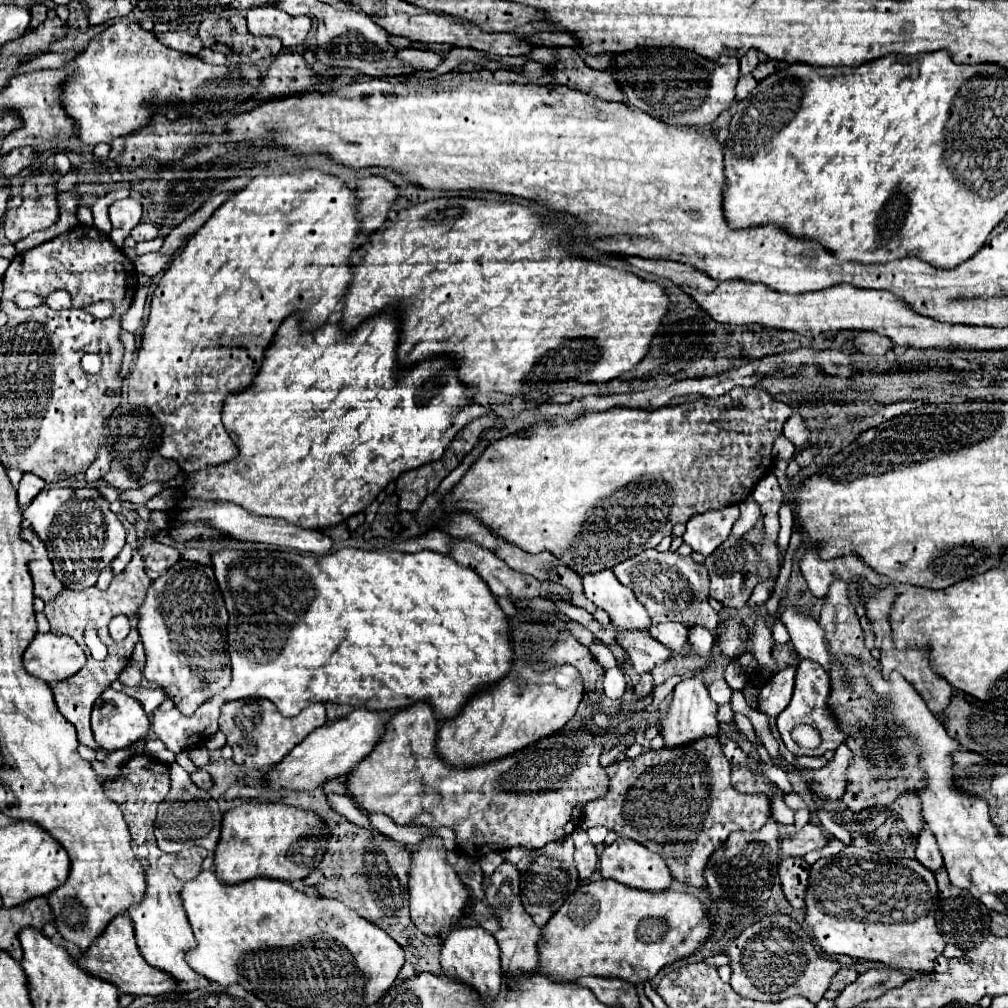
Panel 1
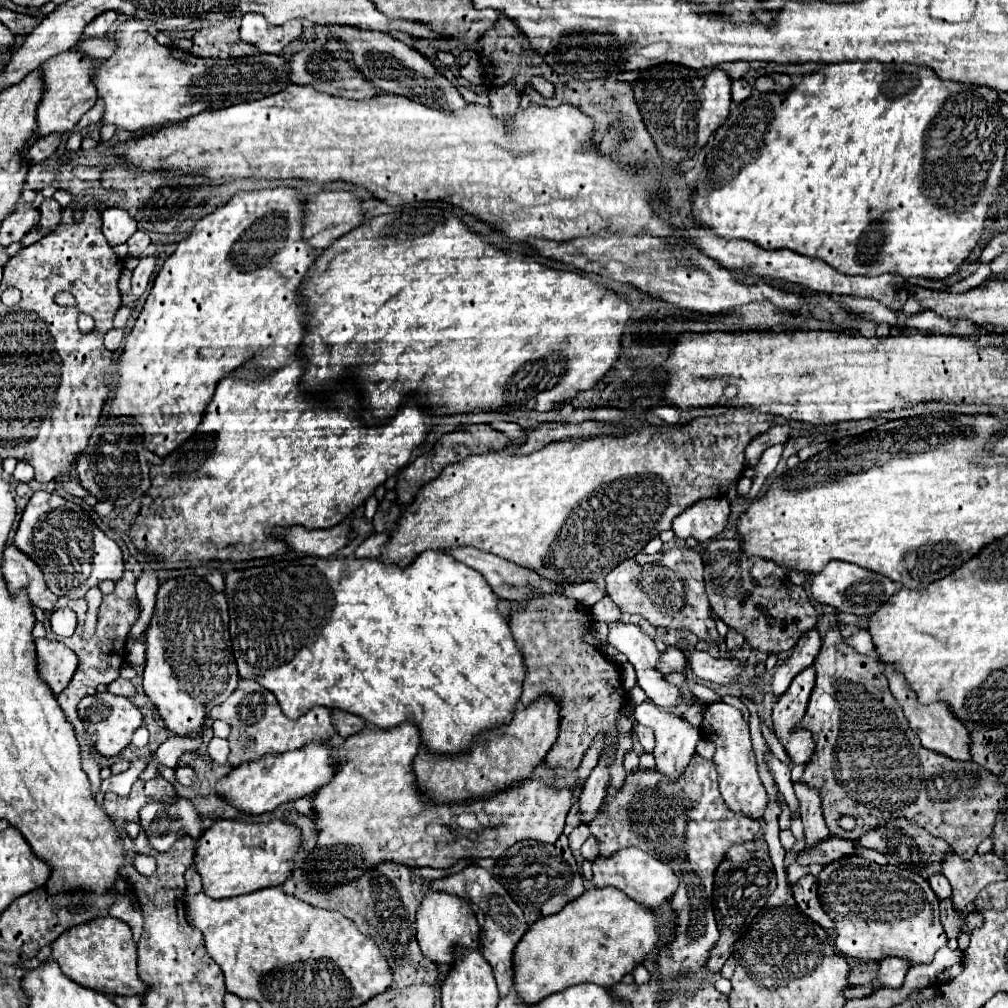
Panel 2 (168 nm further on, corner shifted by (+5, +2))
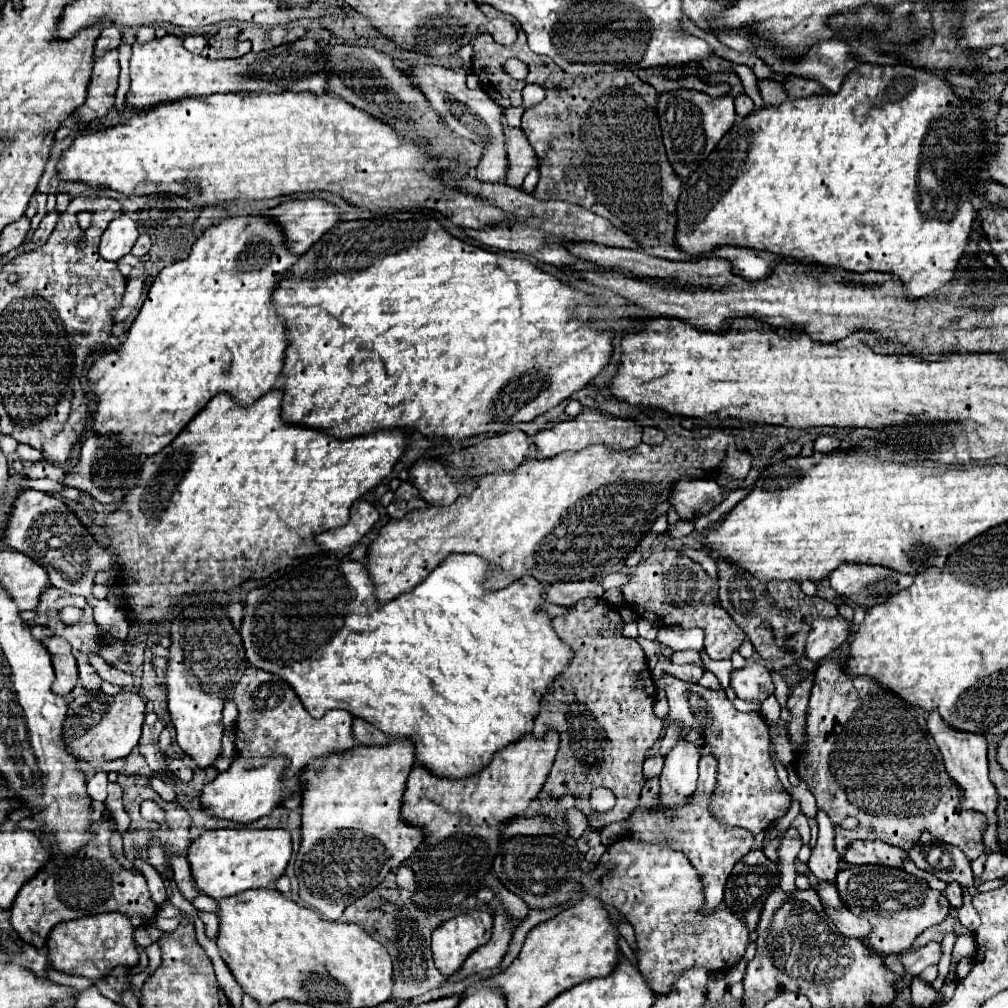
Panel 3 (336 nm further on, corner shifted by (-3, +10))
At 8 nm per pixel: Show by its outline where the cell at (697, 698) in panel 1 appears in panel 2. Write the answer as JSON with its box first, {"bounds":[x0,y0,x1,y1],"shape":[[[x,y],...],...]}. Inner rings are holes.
{"bounds":[634,702,702,780],"shape":[[[648,702],[638,704],[636,710],[634,710],[634,716],[636,716],[638,724],[644,724],[644,726],[654,730],[654,736],[656,736],[656,746],[654,746],[656,770],[664,772],[670,780],[676,780],[684,772],[684,768],[688,766],[692,754],[696,752],[696,744],[702,738],[700,728],[692,726],[682,714],[670,712],[670,710],[662,710],[658,706],[648,706]]]}

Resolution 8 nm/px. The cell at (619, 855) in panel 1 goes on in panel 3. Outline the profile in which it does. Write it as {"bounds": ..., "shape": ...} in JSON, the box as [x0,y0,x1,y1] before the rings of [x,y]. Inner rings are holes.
{"bounds":[600,838,750,994],"shape":[[[622,838],[604,852],[602,862],[614,864],[614,872],[602,878],[600,900],[614,906],[634,926],[638,968],[656,994],[668,994],[680,972],[688,968],[702,966],[710,974],[724,974],[744,956],[750,944],[746,924],[728,912],[724,902],[714,912],[700,914],[704,886],[682,852]]]}

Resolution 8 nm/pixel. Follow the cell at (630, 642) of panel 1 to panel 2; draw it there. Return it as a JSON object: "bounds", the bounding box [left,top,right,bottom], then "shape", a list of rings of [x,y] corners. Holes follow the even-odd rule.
{"bounds":[656,648,686,674],"shape":[[[666,648],[666,652],[662,652],[658,658],[656,670],[662,674],[686,672],[686,656],[678,648]]]}

